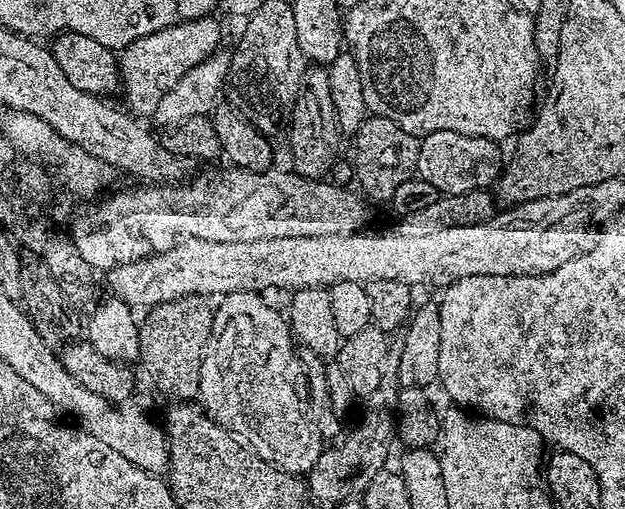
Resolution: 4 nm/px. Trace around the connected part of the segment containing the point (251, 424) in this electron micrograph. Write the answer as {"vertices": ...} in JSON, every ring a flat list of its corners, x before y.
{"vertices":[[232,291,220,299,212,311,209,341,201,355,198,388,200,401,218,426,236,436,265,462,294,476,308,475,322,460,321,445,311,417,307,370,297,359,299,353,284,313,272,310,262,295,254,291]]}

